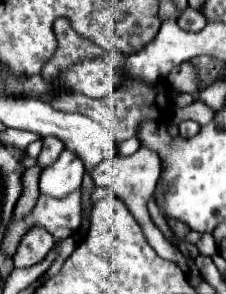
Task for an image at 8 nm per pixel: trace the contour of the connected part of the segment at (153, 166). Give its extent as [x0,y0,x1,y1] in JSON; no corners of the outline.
[92,146,198,278]

